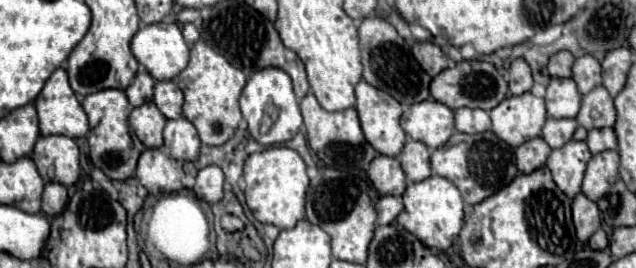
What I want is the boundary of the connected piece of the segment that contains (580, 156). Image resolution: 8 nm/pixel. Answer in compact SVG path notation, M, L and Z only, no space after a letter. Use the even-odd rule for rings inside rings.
M570 140L562 148L552 150L552 154L548 156L546 166L552 172L552 180L568 198L574 198L580 192L582 176L590 156L592 154L586 142L576 142L576 140Z

